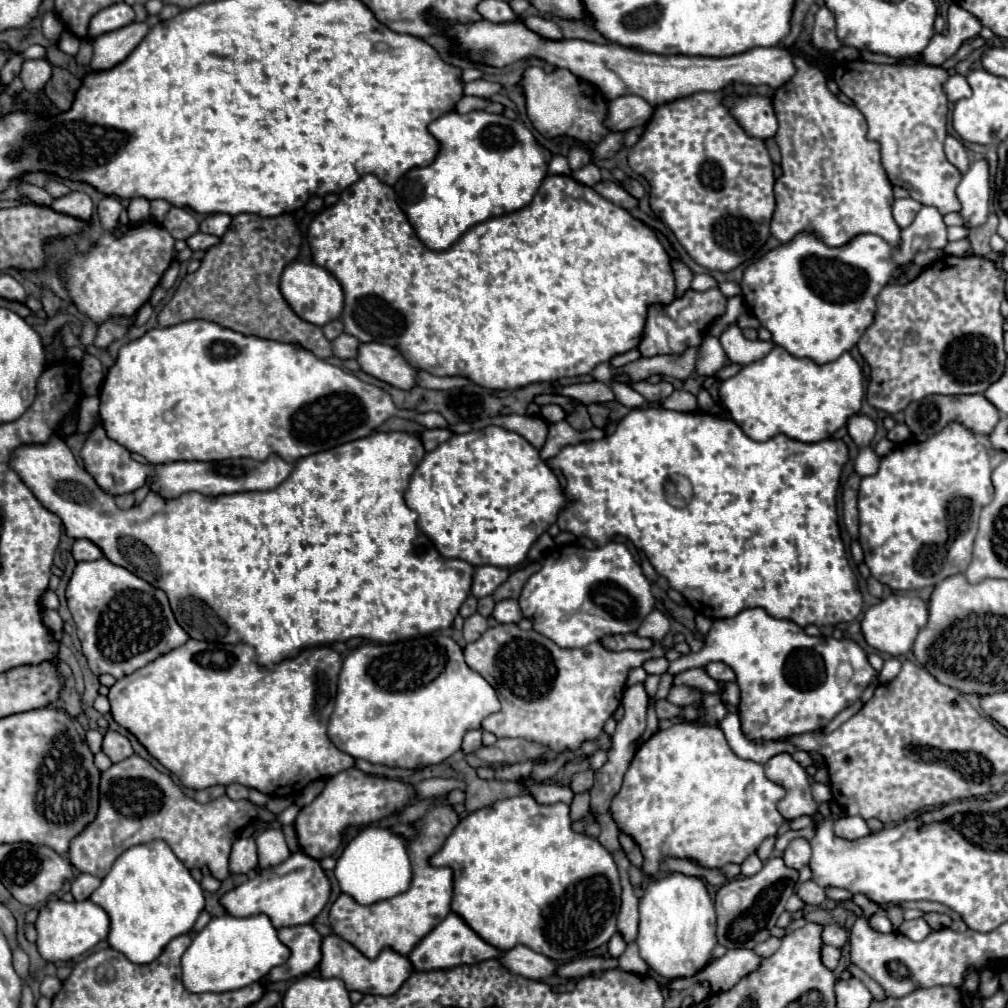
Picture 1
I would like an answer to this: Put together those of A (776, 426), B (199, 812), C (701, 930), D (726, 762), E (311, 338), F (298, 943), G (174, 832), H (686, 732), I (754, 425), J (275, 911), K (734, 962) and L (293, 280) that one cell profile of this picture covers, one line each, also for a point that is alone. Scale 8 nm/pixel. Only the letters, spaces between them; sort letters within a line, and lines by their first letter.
A I
B G
C
D H
E
F
J
K
L

